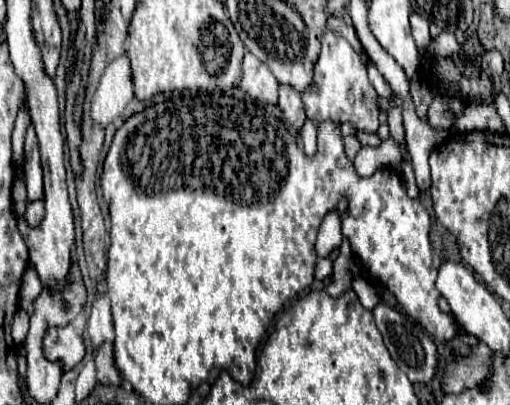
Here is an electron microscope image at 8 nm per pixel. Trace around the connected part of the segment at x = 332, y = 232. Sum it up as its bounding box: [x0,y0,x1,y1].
[315,214,341,258]

